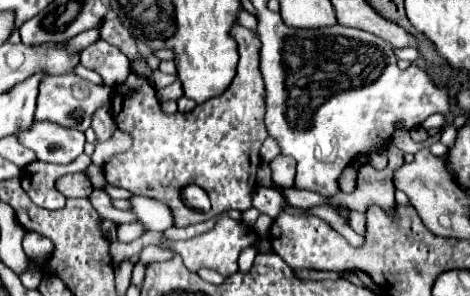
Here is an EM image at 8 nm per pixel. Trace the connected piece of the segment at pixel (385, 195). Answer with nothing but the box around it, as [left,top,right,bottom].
[332,144,404,214]

